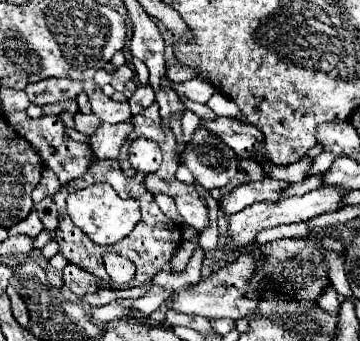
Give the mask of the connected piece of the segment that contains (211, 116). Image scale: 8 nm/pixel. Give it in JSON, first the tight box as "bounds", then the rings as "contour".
{"bounds":[182,98,218,120],"contour":[[[182,98],[182,102],[186,104],[186,108],[188,110],[192,110],[192,112],[196,112],[202,120],[216,120],[218,116],[206,106],[206,104],[196,104],[196,102],[190,102],[190,100],[186,100],[186,98]]]}

